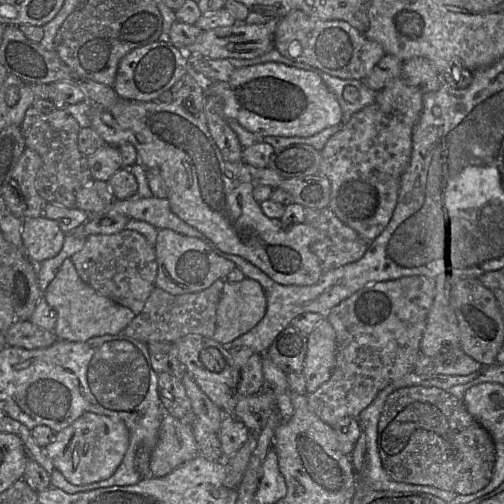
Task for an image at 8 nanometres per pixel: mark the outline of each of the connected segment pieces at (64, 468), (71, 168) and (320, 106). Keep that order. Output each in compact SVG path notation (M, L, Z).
M85 412L72 424L55 434L54 440L44 449L54 467L68 482L74 485L85 485L111 477L129 447L130 433L126 425L118 420Z
M31 106L25 113L21 124L22 136L25 146L41 156L42 165L37 173L36 189L45 202L75 208L77 192L94 180L87 157L77 146L80 128L77 121L63 108L44 114Z
M266 62L241 67L224 82L206 82L207 94L218 97L227 120L237 121L243 128L261 137L310 137L341 122L341 107L335 95L328 89L322 78L314 73L282 63Z

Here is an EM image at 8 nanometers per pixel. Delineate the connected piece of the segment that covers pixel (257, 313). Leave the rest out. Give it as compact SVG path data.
M245 278L239 282L225 282L216 313L213 340L228 345L239 336L254 328L264 317L267 301L262 286L255 280Z

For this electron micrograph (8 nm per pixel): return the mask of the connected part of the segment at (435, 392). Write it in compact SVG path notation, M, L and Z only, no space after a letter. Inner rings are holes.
M404 387L388 396L378 422L377 448L382 465L393 481L430 486L458 495L484 489L492 479L496 461L495 443L487 430L468 413L461 399L436 387Z

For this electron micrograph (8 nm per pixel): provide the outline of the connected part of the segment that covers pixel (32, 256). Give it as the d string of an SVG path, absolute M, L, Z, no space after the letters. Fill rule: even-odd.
M44 215L23 219L21 238L25 255L35 264L55 257L63 247L65 236L58 222Z

